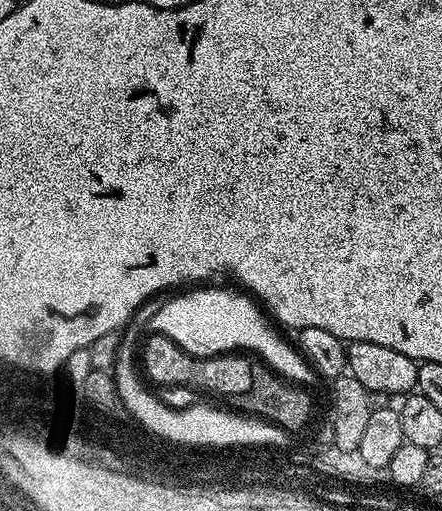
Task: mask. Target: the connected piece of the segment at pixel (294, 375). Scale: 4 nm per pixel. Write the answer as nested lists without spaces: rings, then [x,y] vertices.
[[[196,290],[164,303],[150,320],[153,333],[170,337],[192,356],[217,356],[229,352],[256,353],[273,372],[301,385],[317,383],[312,365],[299,349],[286,342],[261,307],[245,293]]]

